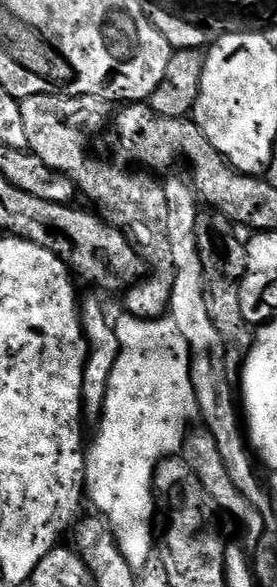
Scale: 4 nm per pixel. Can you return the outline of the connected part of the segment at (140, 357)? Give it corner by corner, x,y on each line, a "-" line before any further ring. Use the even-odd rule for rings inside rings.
123,314
122,320
114,323
114,332
118,338
118,360
112,369
112,377
108,381
108,389
106,400
102,405
102,414
97,420
98,432
94,435
94,440
89,440
88,450
86,451
86,485
85,494
88,496
90,503
95,512
101,518
109,523
110,528
114,530
116,541
120,545
120,551
124,553
124,561
128,561
128,565
135,569
142,568
145,561
148,560
150,554
156,551
156,504
154,502
154,464
159,463
161,459
173,456
175,453
181,452
184,441
188,432
191,430
190,422
199,418
198,402
196,401
196,389
192,389
192,373
190,372
190,350
188,349
188,341
184,341
184,337
180,333
180,329
176,329
176,321
172,321
168,317
159,317
157,319
137,319
134,315

